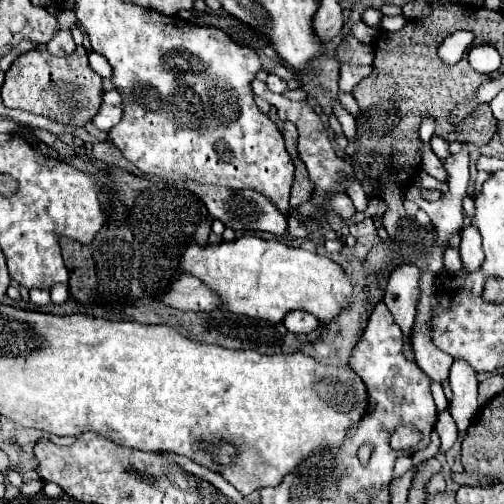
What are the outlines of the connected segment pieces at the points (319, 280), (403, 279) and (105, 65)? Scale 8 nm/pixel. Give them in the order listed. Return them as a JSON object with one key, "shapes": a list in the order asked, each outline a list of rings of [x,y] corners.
{"shapes":[[[[253,235],[203,247],[191,243],[179,257],[179,269],[209,285],[211,291],[217,293],[219,301],[223,301],[223,309],[271,323],[281,323],[293,309],[309,311],[321,323],[327,323],[347,307],[353,291],[349,275],[345,275],[343,269],[329,257]]],[[[415,265],[397,267],[389,277],[389,285],[383,301],[403,331],[404,355],[411,360],[409,337],[413,331],[417,301],[419,301],[419,269]]],[[[91,51],[91,53],[89,53],[89,63],[91,63],[91,69],[93,69],[95,73],[99,73],[101,77],[111,77],[111,71],[113,71],[113,69],[111,69],[109,61],[107,61],[103,55]]]]}

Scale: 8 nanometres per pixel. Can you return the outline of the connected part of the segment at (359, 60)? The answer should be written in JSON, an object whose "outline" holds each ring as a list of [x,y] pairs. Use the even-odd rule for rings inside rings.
{"outline":[[[347,35],[339,49],[335,51],[335,59],[343,65],[371,65],[373,63],[373,47],[363,45],[353,35]]]}

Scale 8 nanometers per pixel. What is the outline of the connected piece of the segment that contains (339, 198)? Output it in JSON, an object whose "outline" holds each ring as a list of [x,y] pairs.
{"outline":[[[333,193],[327,197],[327,203],[329,203],[329,209],[335,211],[339,217],[343,219],[349,219],[355,215],[355,207],[353,207],[353,201],[343,195],[343,193]]]}

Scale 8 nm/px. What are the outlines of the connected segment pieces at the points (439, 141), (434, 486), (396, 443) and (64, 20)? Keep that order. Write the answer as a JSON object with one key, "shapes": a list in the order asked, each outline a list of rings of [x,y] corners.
{"shapes":[[[[433,135],[429,143],[431,143],[431,149],[435,151],[435,155],[437,155],[439,159],[447,159],[447,155],[451,155],[451,153],[449,153],[449,141],[445,141],[443,137]]],[[[442,473],[435,474],[427,483],[426,491],[428,495],[436,495],[445,491],[446,480]]],[[[405,425],[405,427],[397,427],[395,433],[393,433],[393,441],[391,441],[391,447],[393,449],[409,449],[413,447],[417,441],[421,439],[419,431],[411,425]]],[[[59,11],[57,21],[59,21],[61,29],[71,29],[71,27],[77,25],[77,17],[75,17],[73,11]]]]}

